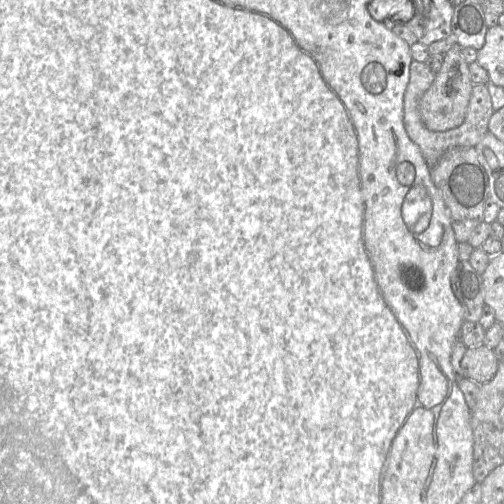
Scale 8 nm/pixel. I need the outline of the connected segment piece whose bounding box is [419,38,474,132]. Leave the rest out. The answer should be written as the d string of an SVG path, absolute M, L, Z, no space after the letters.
M451 39L451 47L442 60L440 71L436 74L430 88L419 103L419 112L427 129L435 132L451 130L460 126L466 117L474 83L469 72L469 64L463 59L459 47Z

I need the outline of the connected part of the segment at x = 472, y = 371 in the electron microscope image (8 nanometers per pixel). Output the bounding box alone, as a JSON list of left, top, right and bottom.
[461,345,499,385]

